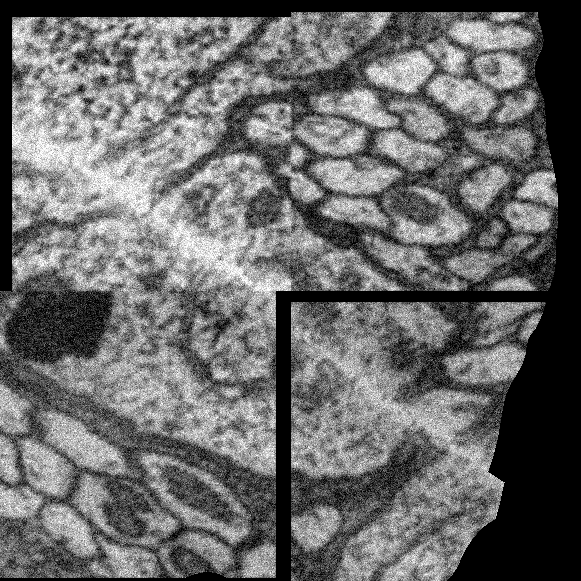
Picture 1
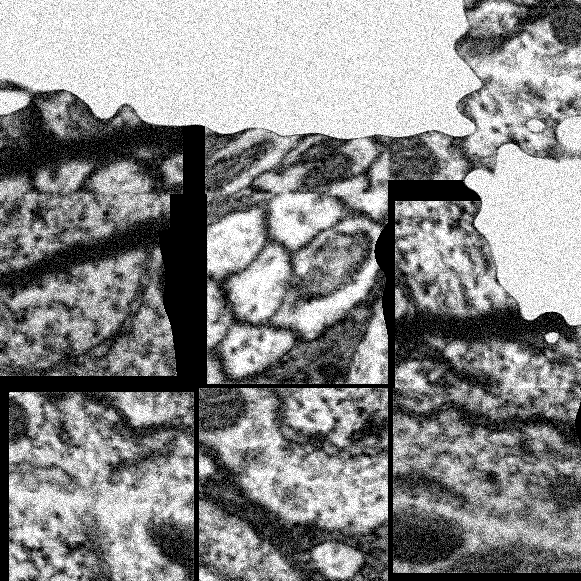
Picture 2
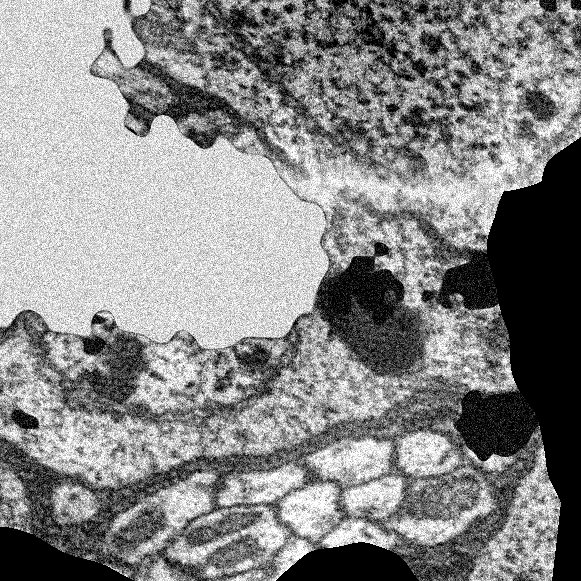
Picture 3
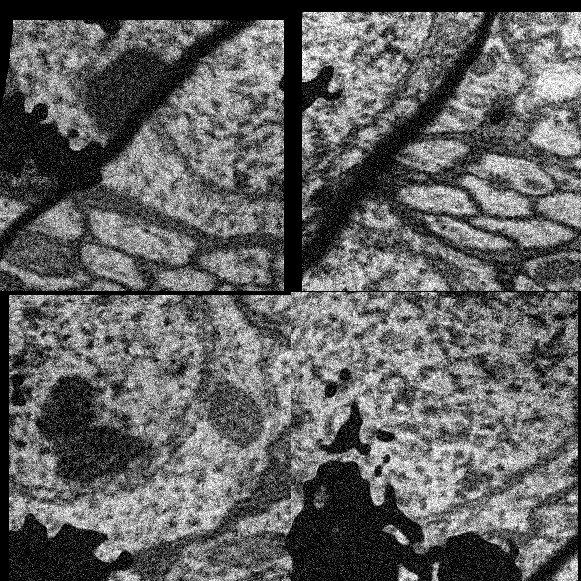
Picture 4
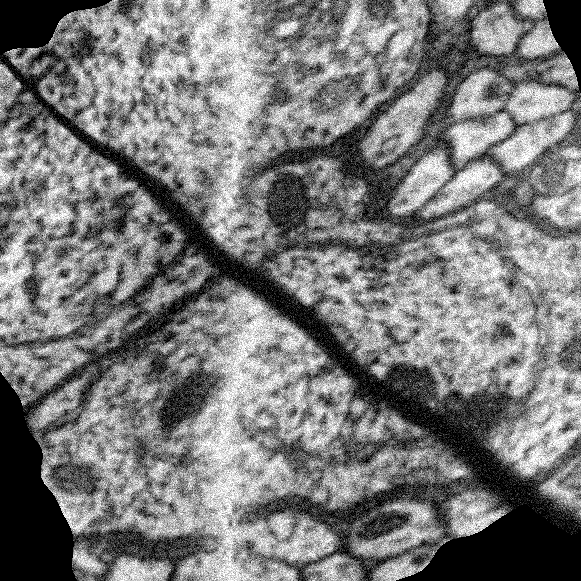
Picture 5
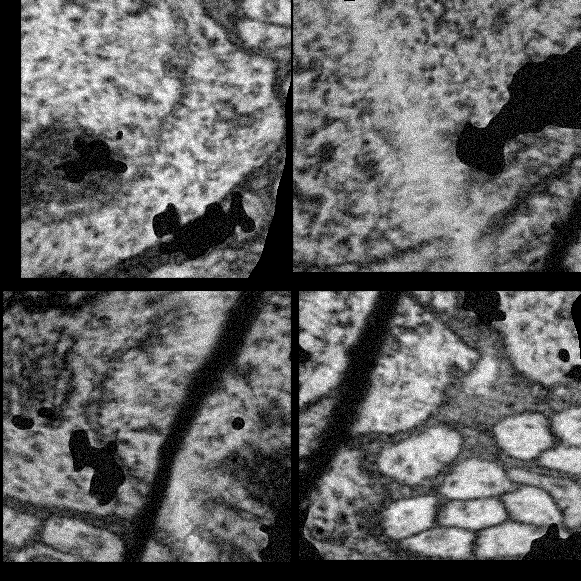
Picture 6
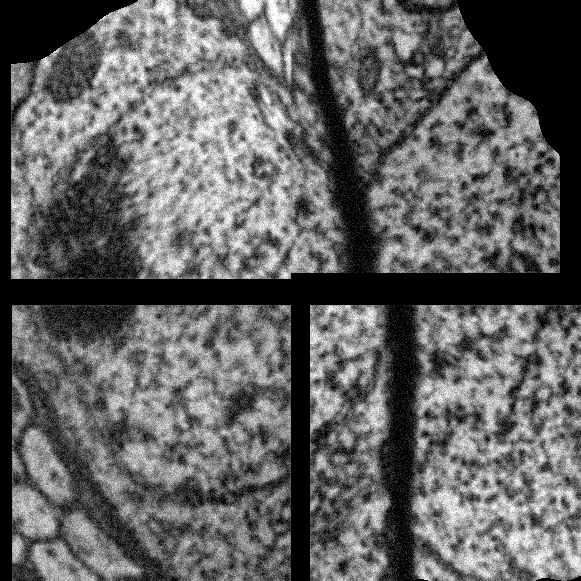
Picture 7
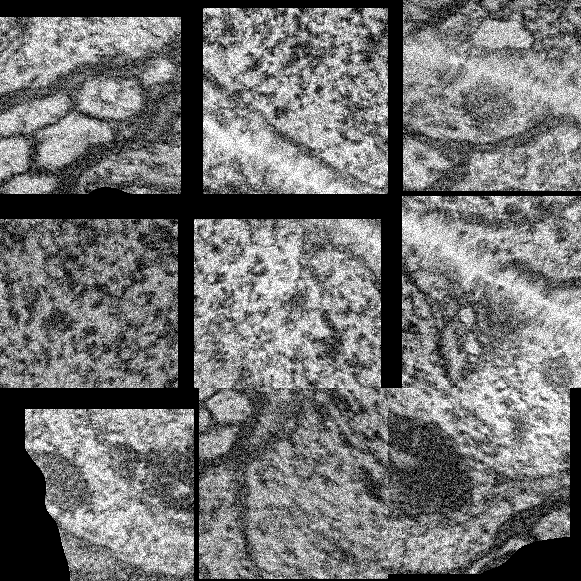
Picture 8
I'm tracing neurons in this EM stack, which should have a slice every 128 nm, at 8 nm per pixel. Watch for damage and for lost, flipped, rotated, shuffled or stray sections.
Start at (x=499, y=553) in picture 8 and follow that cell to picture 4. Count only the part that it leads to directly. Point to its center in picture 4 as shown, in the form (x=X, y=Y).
(x=244, y=266)

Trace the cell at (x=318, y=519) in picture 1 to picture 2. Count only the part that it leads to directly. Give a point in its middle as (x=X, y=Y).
(x=335, y=561)

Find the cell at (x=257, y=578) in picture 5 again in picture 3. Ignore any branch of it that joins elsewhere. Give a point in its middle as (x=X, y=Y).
(x=376, y=499)

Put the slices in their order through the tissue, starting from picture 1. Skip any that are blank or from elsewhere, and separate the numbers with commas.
1, 2, 3, 4, 5, 6, 7, 8

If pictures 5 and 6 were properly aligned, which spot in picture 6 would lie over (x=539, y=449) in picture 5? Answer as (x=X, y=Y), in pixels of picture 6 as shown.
(x=130, y=222)

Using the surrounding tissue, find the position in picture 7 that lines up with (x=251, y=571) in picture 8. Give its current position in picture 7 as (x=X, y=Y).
(x=150, y=73)

